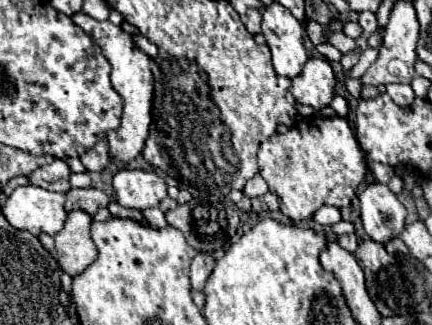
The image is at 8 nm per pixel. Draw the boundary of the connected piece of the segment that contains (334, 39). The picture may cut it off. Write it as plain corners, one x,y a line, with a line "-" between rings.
331,20
331,36
329,36
329,44
333,44
341,54
349,54
357,48
355,40
347,38
343,32
341,32
341,22
339,20

